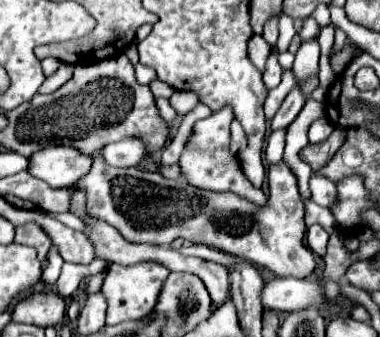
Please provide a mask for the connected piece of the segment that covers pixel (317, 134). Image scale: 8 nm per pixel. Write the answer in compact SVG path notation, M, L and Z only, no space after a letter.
M319 117L319 119L315 119L308 130L309 143L319 143L319 141L327 139L333 129L335 129L335 125L333 125L327 117Z

